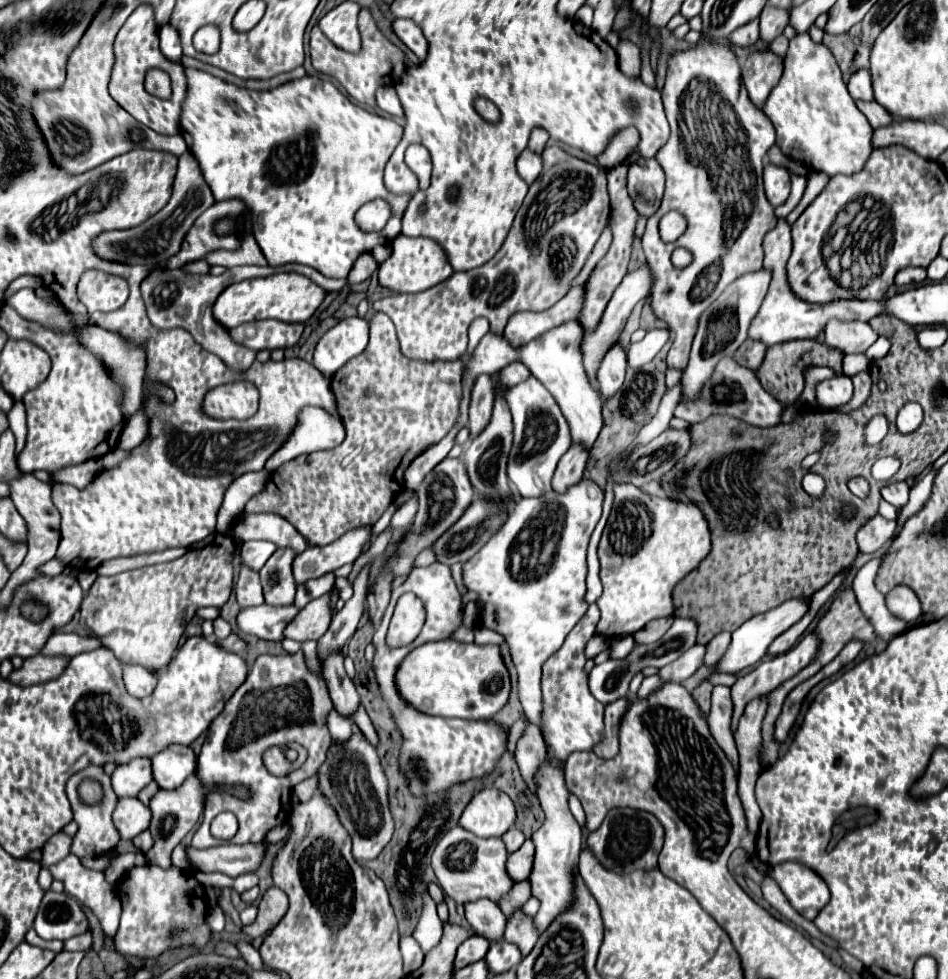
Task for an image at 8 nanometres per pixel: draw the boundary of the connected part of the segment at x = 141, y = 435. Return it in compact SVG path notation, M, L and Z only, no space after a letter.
M140 408L132 418L126 420L126 426L124 426L120 440L118 440L118 448L132 450L138 444L142 444L146 440L146 436L148 436L148 422L146 422L144 408Z

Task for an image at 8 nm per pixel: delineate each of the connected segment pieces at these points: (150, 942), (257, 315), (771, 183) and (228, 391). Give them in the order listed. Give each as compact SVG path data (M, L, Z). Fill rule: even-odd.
M146 864L140 868L132 868L122 880L122 914L120 926L116 932L116 948L120 954L134 954L142 958L158 958L166 950L176 950L184 946L192 946L196 950L204 948L210 942L210 928L206 924L206 908L196 908L188 894L190 872L170 866L168 870ZM176 928L186 930L180 938L176 938Z
M298 272L274 274L268 278L244 280L240 284L226 288L214 304L214 316L220 318L220 322L226 328L236 328L244 322L264 320L264 318L278 318L284 322L306 322L324 300L324 294L326 292L320 286L316 286L310 278Z
M768 164L764 168L764 192L766 192L768 202L774 208L784 204L788 194L790 194L790 174L788 174L788 170L782 168L782 166Z
M230 382L210 390L204 398L204 412L218 420L244 420L258 410L258 390L252 382Z

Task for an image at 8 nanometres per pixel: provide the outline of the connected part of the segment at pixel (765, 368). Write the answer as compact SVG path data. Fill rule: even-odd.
M792 340L792 342L770 346L766 350L764 362L756 370L756 376L760 378L760 384L764 384L764 390L768 390L774 398L778 398L786 406L790 406L796 402L796 398L804 390L804 370L808 366L828 366L840 374L842 372L842 356L844 354L840 350L832 350L830 346L818 344L816 340Z

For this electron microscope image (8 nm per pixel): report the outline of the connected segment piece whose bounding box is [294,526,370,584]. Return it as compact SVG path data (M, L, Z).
M370 526L352 530L326 546L310 546L294 560L294 578L298 584L304 584L312 578L320 578L338 570L344 564L352 564L364 546L370 540Z

